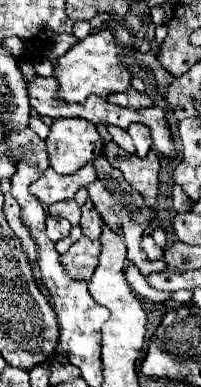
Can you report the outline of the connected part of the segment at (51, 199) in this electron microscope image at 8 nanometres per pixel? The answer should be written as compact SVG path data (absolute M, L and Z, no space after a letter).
M87 164L69 176L59 176L55 170L47 168L47 172L31 184L31 194L35 194L43 204L51 206L61 200L69 200L77 194L79 188L91 184L95 180L95 166Z

